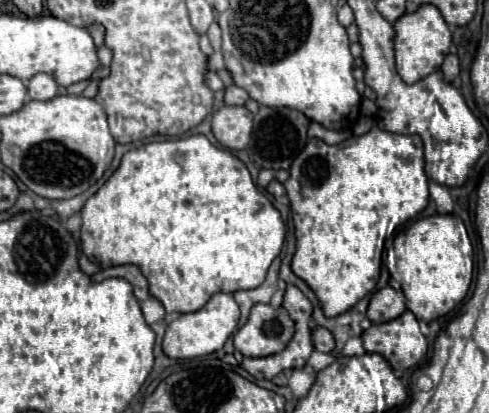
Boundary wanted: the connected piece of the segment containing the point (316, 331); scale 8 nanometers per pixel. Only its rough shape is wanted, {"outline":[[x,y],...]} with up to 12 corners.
{"outline":[[315,326],[311,330],[315,350],[335,348],[331,332]]}

